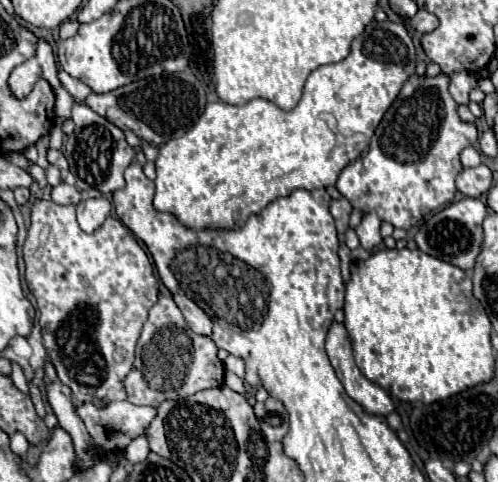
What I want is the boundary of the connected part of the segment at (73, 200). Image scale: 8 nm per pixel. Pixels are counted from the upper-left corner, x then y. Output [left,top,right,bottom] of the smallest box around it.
[51,183,81,205]

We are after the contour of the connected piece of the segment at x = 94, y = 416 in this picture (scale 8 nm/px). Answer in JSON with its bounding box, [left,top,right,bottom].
[77,401,157,453]

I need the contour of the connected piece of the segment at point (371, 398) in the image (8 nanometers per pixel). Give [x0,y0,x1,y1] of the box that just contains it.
[325,323,395,415]

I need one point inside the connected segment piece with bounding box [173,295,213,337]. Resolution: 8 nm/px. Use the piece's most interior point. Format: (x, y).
(199, 322)

